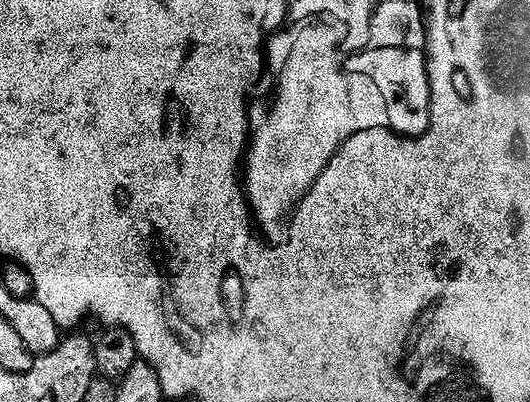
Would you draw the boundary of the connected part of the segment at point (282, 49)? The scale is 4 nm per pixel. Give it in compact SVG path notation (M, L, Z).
M293 30L293 34L281 34L281 38L273 38L273 62L275 68L281 69L281 102L277 102L277 114L273 114L273 122L257 134L257 142L247 147L247 165L243 170L243 189L256 225L277 226L288 219L297 209L303 195L309 193L309 187L327 168L327 164L342 142L360 130L370 130L370 114L357 114L351 108L345 82L341 82L341 74L337 74L334 66L334 49L326 41L328 32L317 30Z

